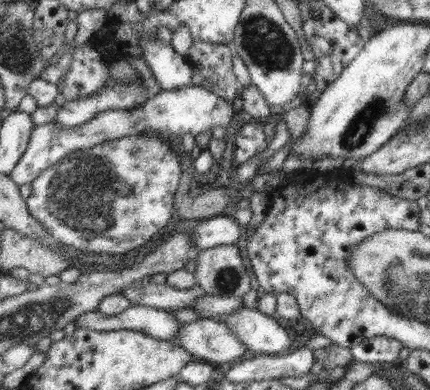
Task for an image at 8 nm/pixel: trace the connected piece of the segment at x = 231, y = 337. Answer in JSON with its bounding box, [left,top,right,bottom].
[174,318,247,364]

